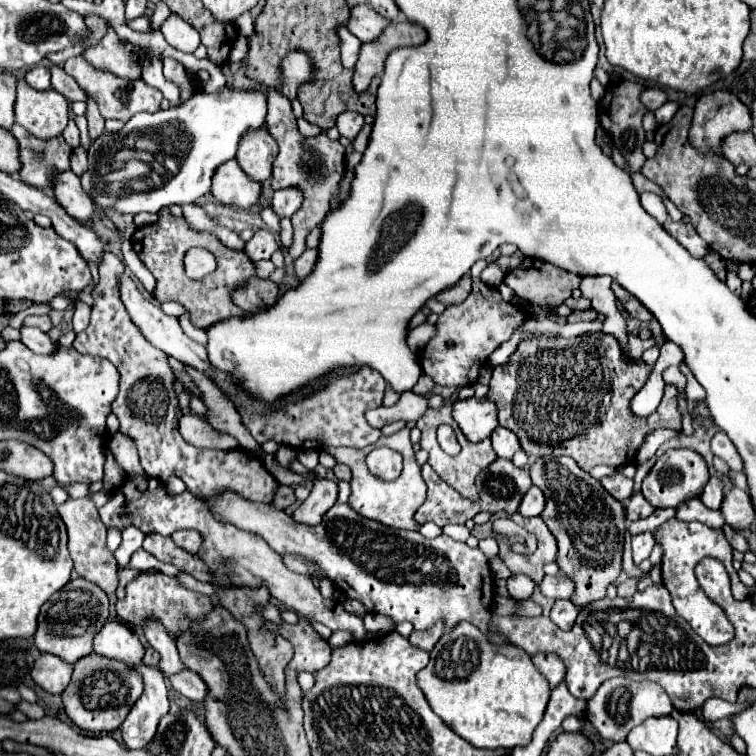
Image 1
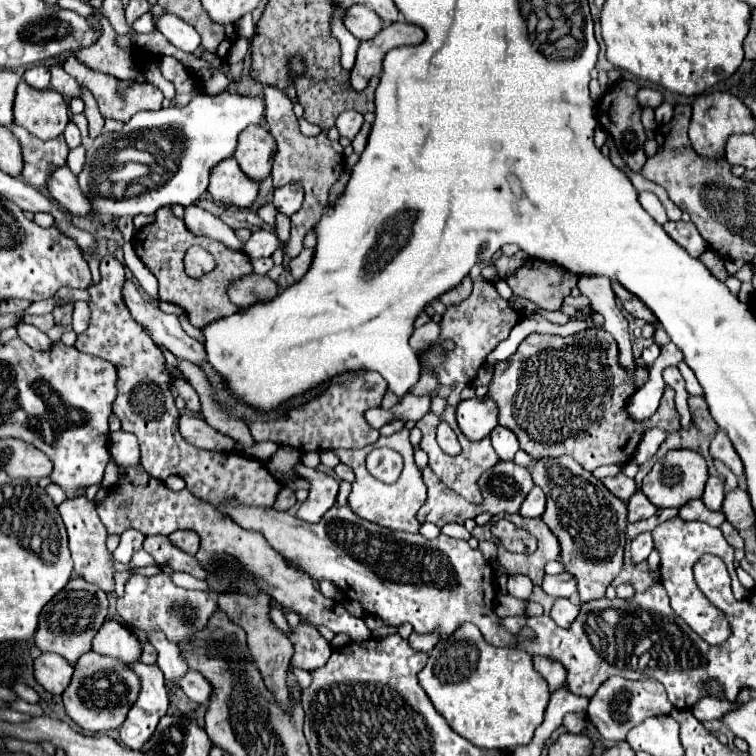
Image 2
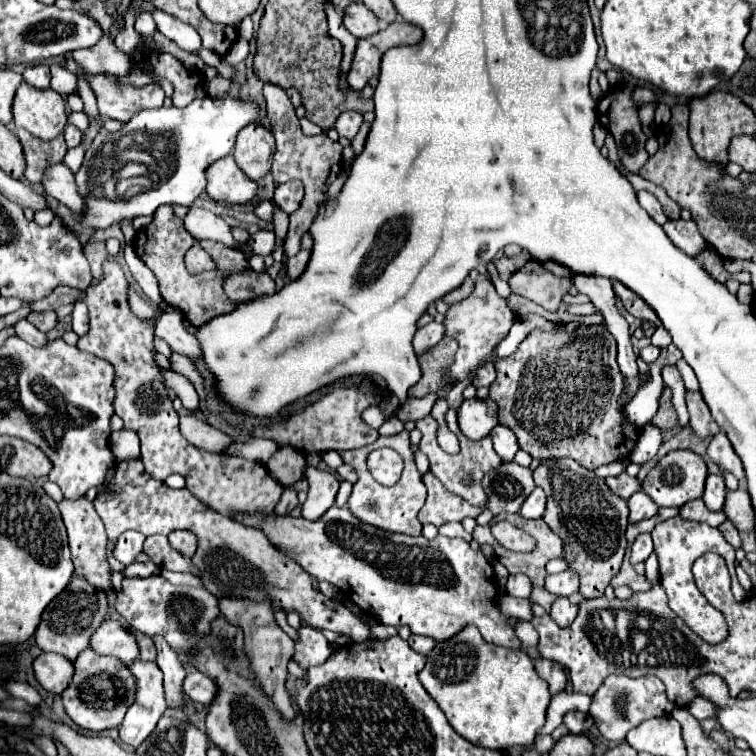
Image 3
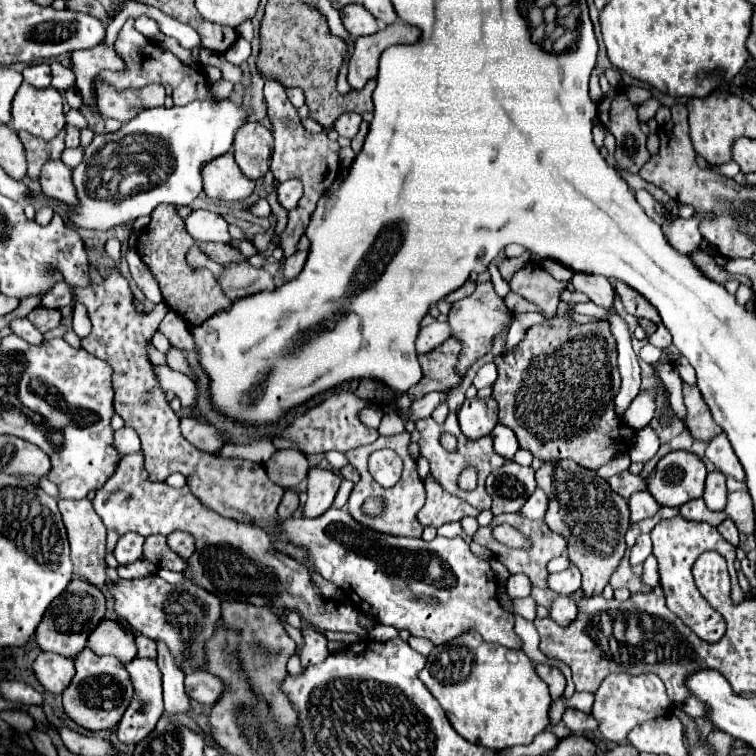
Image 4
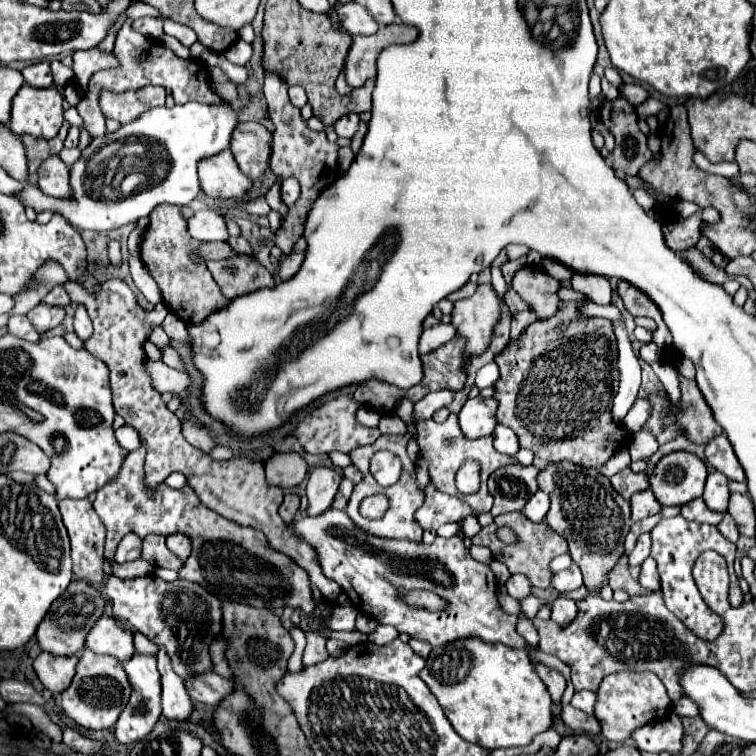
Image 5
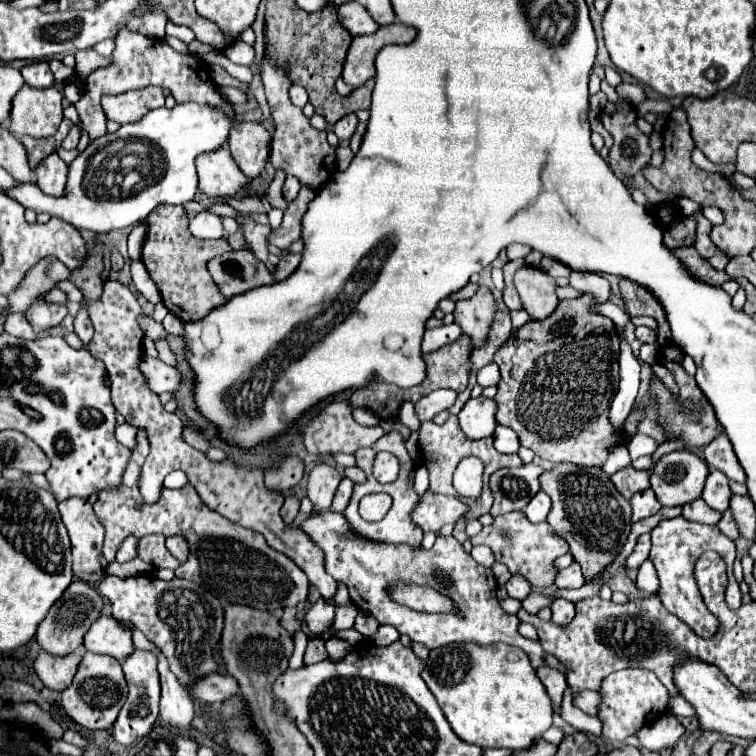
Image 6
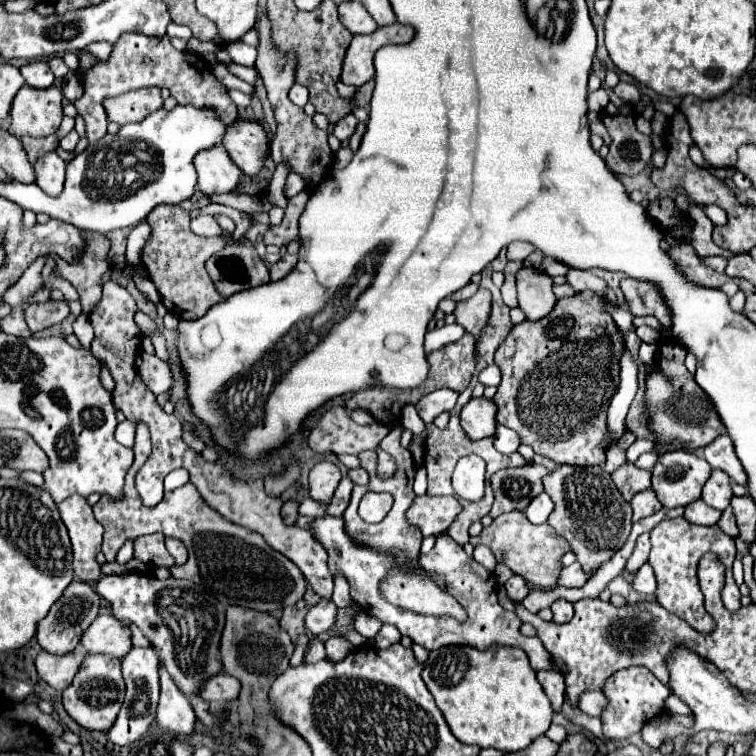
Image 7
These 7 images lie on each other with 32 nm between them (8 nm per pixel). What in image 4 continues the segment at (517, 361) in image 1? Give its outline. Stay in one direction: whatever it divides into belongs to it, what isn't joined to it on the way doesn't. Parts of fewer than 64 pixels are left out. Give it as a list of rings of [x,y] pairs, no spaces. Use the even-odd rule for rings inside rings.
[[[556,316],[552,320],[548,320],[544,326],[534,326],[526,332],[524,340],[514,348],[514,352],[506,354],[506,356],[496,356],[496,366],[498,366],[498,372],[502,372],[502,420],[500,424],[508,426],[518,442],[520,442],[520,448],[532,452],[534,458],[538,460],[560,460],[560,458],[572,458],[574,462],[578,462],[580,466],[588,468],[588,470],[598,470],[600,466],[608,464],[612,458],[616,458],[618,454],[626,452],[632,448],[634,444],[634,438],[636,438],[636,430],[632,430],[628,426],[628,436],[624,432],[624,424],[622,424],[622,418],[616,414],[614,410],[614,398],[620,390],[620,372],[618,372],[618,364],[616,364],[616,340],[608,328],[608,322],[606,320],[600,320],[600,322],[592,322],[592,324],[576,324],[564,316]],[[530,362],[532,362],[532,386],[522,386],[522,380],[530,368]]]

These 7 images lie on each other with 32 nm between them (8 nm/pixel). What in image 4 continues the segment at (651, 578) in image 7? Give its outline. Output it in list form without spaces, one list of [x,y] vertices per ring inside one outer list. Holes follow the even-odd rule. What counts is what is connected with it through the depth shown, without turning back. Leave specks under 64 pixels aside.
[[[648,556],[646,562],[644,562],[644,574],[642,574],[642,580],[644,580],[650,588],[658,586],[658,562],[656,562],[654,556]]]

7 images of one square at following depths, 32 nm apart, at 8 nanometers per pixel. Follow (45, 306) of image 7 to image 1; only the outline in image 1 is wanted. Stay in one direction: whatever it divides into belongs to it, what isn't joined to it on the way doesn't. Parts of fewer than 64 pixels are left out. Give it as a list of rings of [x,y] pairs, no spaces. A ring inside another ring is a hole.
[[[28,316],[28,318],[24,320],[24,324],[26,324],[26,326],[36,326],[36,328],[40,328],[42,332],[48,332],[48,330],[52,328],[52,322],[50,322],[48,316]]]

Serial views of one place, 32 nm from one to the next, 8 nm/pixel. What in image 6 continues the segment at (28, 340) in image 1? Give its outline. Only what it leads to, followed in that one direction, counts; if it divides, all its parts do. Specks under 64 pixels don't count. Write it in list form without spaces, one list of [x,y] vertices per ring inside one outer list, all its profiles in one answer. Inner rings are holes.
[[[8,314],[4,328],[6,328],[8,334],[18,336],[18,338],[24,338],[24,340],[36,340],[38,338],[38,334],[32,330],[32,326],[26,320],[24,314]]]

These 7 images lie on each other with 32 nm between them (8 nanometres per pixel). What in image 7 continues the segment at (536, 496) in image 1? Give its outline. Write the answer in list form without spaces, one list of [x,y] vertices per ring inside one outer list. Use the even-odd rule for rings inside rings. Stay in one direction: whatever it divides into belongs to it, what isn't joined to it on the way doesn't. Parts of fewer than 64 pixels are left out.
[[[542,492],[542,494],[538,494],[538,496],[528,504],[528,508],[524,510],[524,514],[526,514],[526,518],[528,518],[532,524],[544,524],[544,522],[548,520],[552,508],[554,508],[554,504],[552,504],[550,496],[548,496],[546,492]]]

